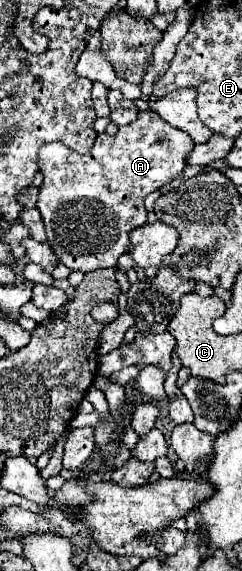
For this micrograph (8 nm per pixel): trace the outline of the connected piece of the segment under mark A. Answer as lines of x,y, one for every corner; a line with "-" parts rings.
146,110
140,112
136,122
122,126
116,136
106,132
98,134
92,150
88,154
76,154
62,142
50,142
40,148
40,170
44,172
44,182
40,186
38,204
36,208
42,214
48,244
52,246
56,258
66,264
70,270
92,272
98,268
114,268
116,260
130,250
128,234
136,228
146,224
146,208
144,198
158,190
160,186
176,180
186,166
186,158
194,148
194,140
174,128
168,126
156,112

